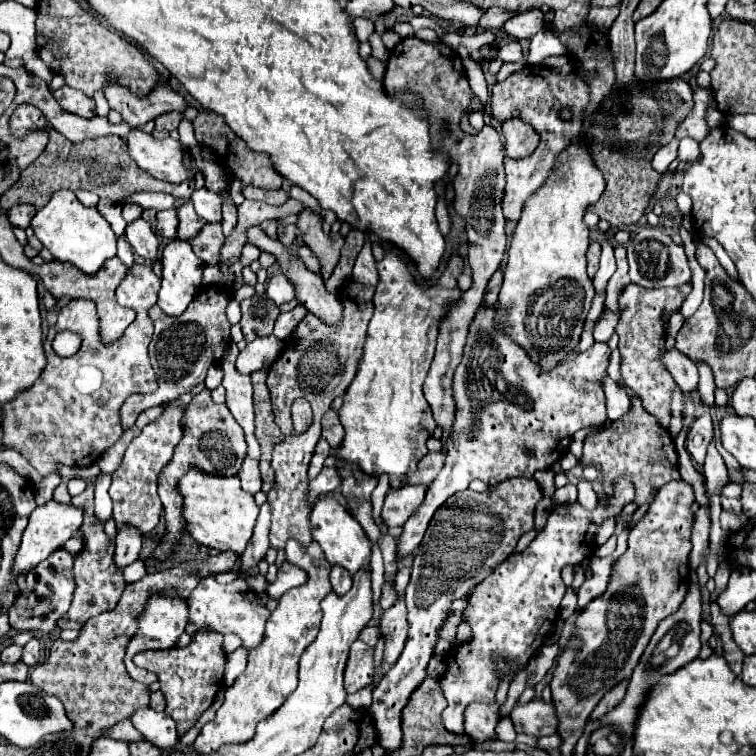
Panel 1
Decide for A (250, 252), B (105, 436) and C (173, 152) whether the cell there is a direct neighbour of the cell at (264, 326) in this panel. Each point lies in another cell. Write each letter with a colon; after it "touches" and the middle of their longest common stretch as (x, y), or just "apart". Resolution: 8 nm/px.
A: apart
B: apart
C: apart

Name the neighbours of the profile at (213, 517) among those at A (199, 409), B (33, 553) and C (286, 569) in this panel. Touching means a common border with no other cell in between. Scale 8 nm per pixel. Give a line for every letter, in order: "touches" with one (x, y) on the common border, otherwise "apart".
A: touches (182, 495)
B: apart
C: apart

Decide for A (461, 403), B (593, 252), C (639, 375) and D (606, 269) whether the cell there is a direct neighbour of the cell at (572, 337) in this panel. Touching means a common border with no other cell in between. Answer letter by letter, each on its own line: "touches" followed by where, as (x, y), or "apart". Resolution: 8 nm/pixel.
A: touches (520, 345)
B: touches (587, 262)
C: apart
D: touches (593, 285)

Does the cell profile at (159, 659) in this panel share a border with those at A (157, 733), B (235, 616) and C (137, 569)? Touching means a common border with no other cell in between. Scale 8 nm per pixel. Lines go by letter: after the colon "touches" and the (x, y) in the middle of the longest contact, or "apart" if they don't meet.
A: touches (174, 723)
B: touches (210, 629)
C: apart

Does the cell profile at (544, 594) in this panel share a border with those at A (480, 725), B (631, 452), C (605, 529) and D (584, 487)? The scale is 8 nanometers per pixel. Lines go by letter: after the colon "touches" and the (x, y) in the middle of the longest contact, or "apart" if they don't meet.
A: touches (471, 703)
B: touches (630, 481)
C: touches (600, 525)
D: touches (588, 508)

